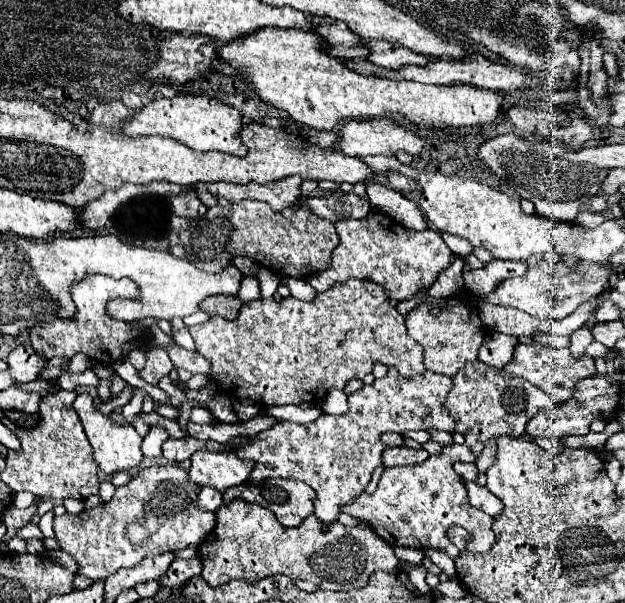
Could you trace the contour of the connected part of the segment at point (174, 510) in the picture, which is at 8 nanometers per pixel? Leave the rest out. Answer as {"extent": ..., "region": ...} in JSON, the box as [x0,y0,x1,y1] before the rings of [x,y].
{"extent":[53,466,215,580],"region":[[[155,466],[139,470],[137,476],[117,488],[111,502],[81,514],[63,514],[53,522],[61,550],[69,552],[79,566],[79,574],[91,580],[105,580],[119,568],[135,566],[145,556],[165,550],[197,546],[215,526],[215,514],[195,508],[197,486],[187,478],[187,470],[177,466]]]}

